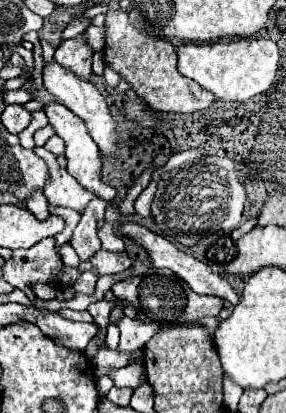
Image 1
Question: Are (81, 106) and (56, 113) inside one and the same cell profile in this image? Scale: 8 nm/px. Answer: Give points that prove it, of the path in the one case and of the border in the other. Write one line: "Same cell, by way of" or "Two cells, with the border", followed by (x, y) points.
Two cells, with the border (57, 101), (61, 102), (67, 109), (70, 109), (77, 115), (79, 119), (83, 120), (89, 135), (99, 146), (100, 154)

